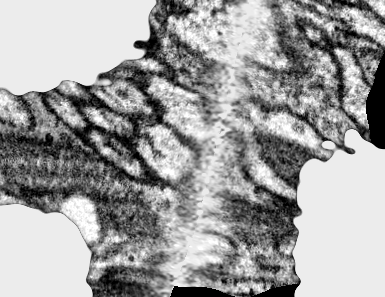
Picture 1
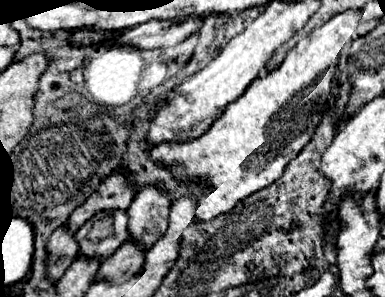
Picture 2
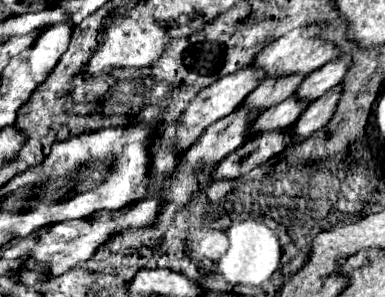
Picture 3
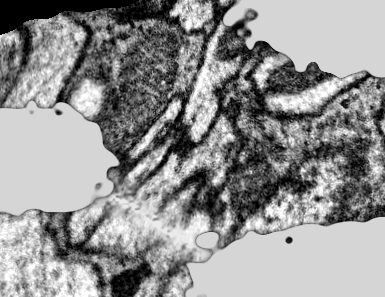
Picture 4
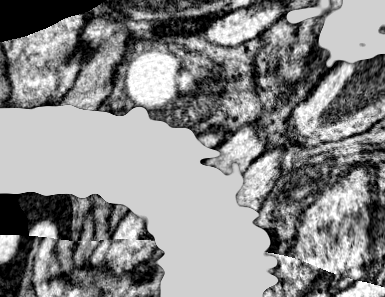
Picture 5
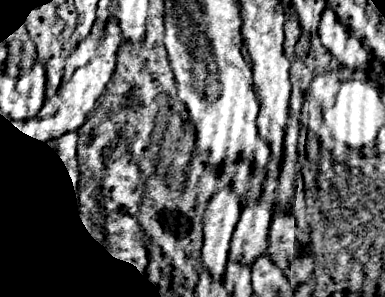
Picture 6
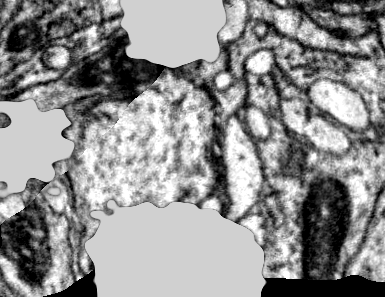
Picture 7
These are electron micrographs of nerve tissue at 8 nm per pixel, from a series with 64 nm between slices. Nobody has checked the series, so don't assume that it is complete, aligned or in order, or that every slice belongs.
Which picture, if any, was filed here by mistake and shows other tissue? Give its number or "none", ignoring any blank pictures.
7

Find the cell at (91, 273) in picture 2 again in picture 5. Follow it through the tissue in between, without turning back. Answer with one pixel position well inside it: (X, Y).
(133, 226)

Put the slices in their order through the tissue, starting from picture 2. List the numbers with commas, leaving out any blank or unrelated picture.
2, 6, 3, 5, 1, 4

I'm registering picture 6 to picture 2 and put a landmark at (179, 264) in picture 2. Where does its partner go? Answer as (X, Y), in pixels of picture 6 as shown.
(203, 234)

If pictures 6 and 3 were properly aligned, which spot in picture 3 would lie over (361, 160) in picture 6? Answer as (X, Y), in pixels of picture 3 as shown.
(286, 228)

